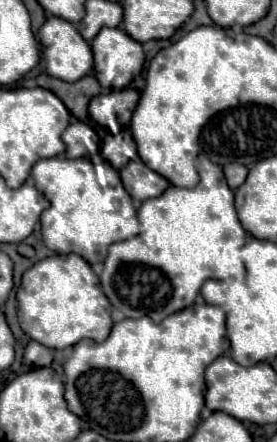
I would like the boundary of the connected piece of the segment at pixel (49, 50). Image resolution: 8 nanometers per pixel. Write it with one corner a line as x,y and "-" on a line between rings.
50,16
40,28
38,38
43,46
46,70
50,60
50,76
76,82
92,70
90,46
70,22

